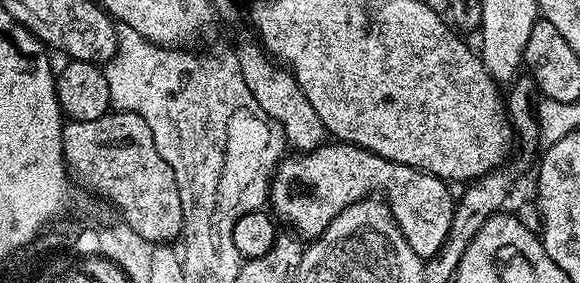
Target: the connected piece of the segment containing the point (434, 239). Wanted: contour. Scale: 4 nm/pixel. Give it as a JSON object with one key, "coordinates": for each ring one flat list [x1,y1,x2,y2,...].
{"coordinates":[[325,142,313,152,288,154,281,159,268,185,267,203,270,208,272,204,271,211,281,221,284,219,295,235,311,242,323,234,346,206,379,194,392,211,406,242,410,242,410,250,427,258,439,250,442,242,446,242,446,234,450,234,454,192,452,196,448,188,451,187,445,181,429,172,395,164,357,144]]}

